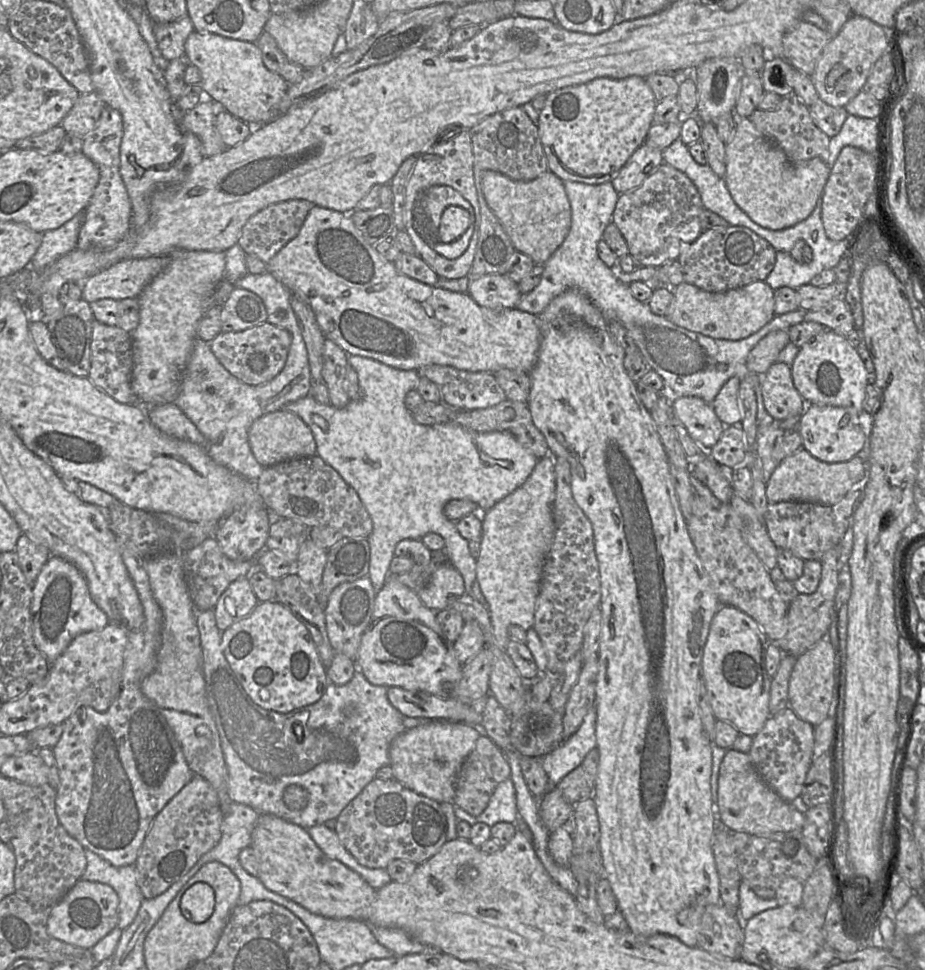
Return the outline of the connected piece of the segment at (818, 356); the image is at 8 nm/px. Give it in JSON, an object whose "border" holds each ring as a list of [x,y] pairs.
{"border":[[[825,329],[813,342],[799,347],[790,368],[794,386],[807,403],[845,407],[858,413],[863,410],[867,370],[846,336]]]}

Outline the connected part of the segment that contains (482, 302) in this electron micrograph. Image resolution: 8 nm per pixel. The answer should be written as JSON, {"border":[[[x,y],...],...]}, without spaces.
{"border":[[[499,274],[471,278],[468,294],[480,306],[493,310],[516,308],[522,297],[518,283]]]}

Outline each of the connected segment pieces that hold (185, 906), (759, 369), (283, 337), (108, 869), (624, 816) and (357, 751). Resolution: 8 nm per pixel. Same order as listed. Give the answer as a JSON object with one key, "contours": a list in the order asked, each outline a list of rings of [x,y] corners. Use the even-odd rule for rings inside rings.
{"contours":[[[[199,882],[190,887],[181,899],[181,913],[185,919],[193,923],[203,923],[213,914],[215,893],[212,887]]],[[[776,330],[765,335],[747,356],[746,365],[750,372],[763,375],[778,361],[779,353],[790,343],[787,330]]],[[[267,322],[238,332],[221,331],[210,343],[218,361],[245,384],[260,385],[273,379],[285,366],[291,345],[290,333]]],[[[87,849],[85,856],[87,864],[82,879],[108,885],[116,892],[119,899],[117,927],[126,929],[135,919],[144,901],[135,865],[117,867]]],[[[576,289],[567,290],[561,295],[554,298],[550,302],[550,304],[545,308],[545,310],[539,315],[539,317],[540,317],[540,325],[542,331],[542,339],[538,353],[537,363],[533,367],[533,369],[529,373],[527,373],[531,380],[531,391],[526,403],[531,412],[533,423],[539,429],[539,431],[544,435],[547,441],[550,450],[550,455],[552,457],[562,457],[569,462],[571,470],[572,495],[578,506],[581,508],[586,517],[591,522],[593,528],[595,553],[599,565],[599,576],[600,576],[600,587],[601,587],[601,602],[600,602],[601,633],[600,633],[600,642],[599,642],[599,651],[598,651],[598,674],[596,679],[596,689],[595,689],[596,695],[594,703],[594,708],[597,713],[596,748],[599,752],[599,764],[598,764],[598,772],[595,780],[595,785],[593,788],[592,799],[596,806],[596,811],[600,825],[599,847],[603,863],[603,877],[605,877],[610,883],[610,886],[617,901],[617,910],[619,910],[622,913],[623,917],[625,918],[629,931],[643,937],[650,937],[654,934],[666,934],[669,936],[676,937],[682,943],[684,943],[689,947],[697,947],[701,918],[706,907],[708,905],[715,905],[720,903],[719,876],[712,850],[712,841],[716,829],[716,818],[717,818],[715,806],[711,798],[711,786],[710,786],[710,778],[712,771],[712,743],[706,738],[703,730],[697,696],[698,696],[698,687],[702,679],[701,661],[703,656],[703,649],[705,646],[705,642],[707,640],[711,621],[716,612],[719,610],[719,608],[722,605],[719,603],[716,594],[711,588],[709,576],[702,566],[702,563],[697,555],[695,546],[689,535],[687,522],[681,512],[675,487],[672,481],[669,459],[666,454],[665,448],[662,444],[661,438],[657,432],[655,422],[651,416],[650,411],[645,408],[645,406],[643,405],[642,401],[639,398],[637,390],[637,382],[633,381],[629,377],[624,368],[624,359],[626,356],[626,351],[623,347],[619,346],[611,337],[608,328],[609,320],[607,320],[604,317],[602,312],[590,301],[590,299],[585,294]]],[[[214,610],[196,611],[196,622],[200,635],[206,698],[227,766],[228,802],[247,805],[259,814],[271,814],[307,830],[337,819],[348,804],[376,778],[377,771],[390,764],[390,745],[406,729],[404,716],[387,698],[389,687],[371,684],[357,670],[345,685],[329,683],[322,697],[311,705],[289,713],[265,710],[248,696],[226,660],[221,647],[222,631],[216,625]],[[292,784],[302,786],[308,792],[308,804],[302,810],[287,808],[283,800],[285,788]]]]}

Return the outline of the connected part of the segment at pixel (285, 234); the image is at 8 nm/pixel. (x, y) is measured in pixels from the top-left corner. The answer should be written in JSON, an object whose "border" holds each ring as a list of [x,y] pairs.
{"border":[[[294,199],[267,206],[252,215],[243,226],[237,244],[245,254],[254,255],[268,263],[278,251],[296,237],[309,213],[315,206],[308,200]]]}

